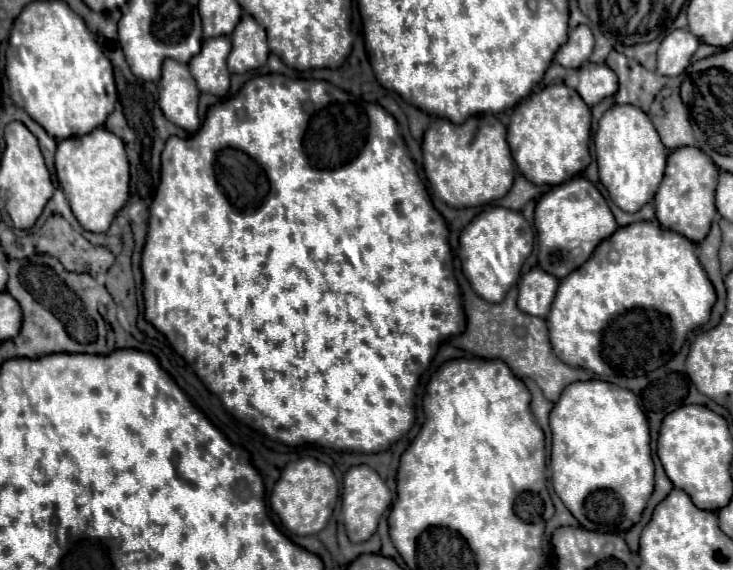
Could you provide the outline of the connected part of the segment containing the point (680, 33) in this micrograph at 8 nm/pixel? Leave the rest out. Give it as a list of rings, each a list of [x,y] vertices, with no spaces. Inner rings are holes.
[[[686,28],[672,30],[658,48],[658,74],[664,76],[678,76],[688,64],[700,40],[690,34]]]

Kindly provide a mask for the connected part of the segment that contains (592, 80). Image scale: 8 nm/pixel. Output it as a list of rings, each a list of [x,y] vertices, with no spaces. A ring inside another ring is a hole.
[[[586,62],[580,68],[580,84],[576,90],[582,96],[582,100],[592,108],[602,98],[616,94],[618,80],[616,80],[616,74],[606,64]]]

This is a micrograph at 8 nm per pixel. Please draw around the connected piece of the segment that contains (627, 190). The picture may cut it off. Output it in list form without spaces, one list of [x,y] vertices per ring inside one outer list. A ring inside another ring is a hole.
[[[616,104],[604,112],[594,134],[594,150],[598,160],[600,182],[610,194],[610,200],[624,212],[638,212],[650,202],[664,176],[668,150],[660,142],[660,136],[650,118],[632,104]]]

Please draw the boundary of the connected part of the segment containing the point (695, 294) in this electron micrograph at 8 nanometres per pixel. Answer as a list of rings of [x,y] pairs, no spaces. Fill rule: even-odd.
[[[636,222],[618,228],[608,240],[602,240],[590,260],[560,282],[546,318],[550,344],[564,364],[592,370],[600,378],[642,376],[668,362],[682,348],[688,332],[710,320],[714,302],[714,288],[698,262],[694,244],[686,236],[660,228],[654,222]],[[610,248],[618,254],[616,262],[608,258]]]

